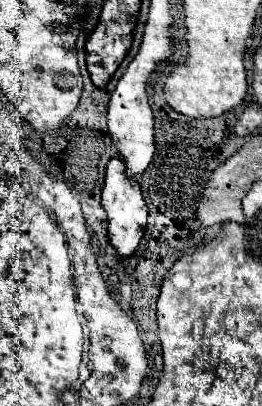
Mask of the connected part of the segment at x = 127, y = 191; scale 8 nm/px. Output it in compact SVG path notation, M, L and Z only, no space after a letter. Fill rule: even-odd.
M116 155L108 163L106 183L102 189L102 207L108 213L108 239L110 239L110 243L116 247L116 251L120 255L128 257L136 251L140 239L144 237L146 221L148 221L148 207L144 203L140 183L126 175L126 163L122 163L122 161L124 159L120 155Z

